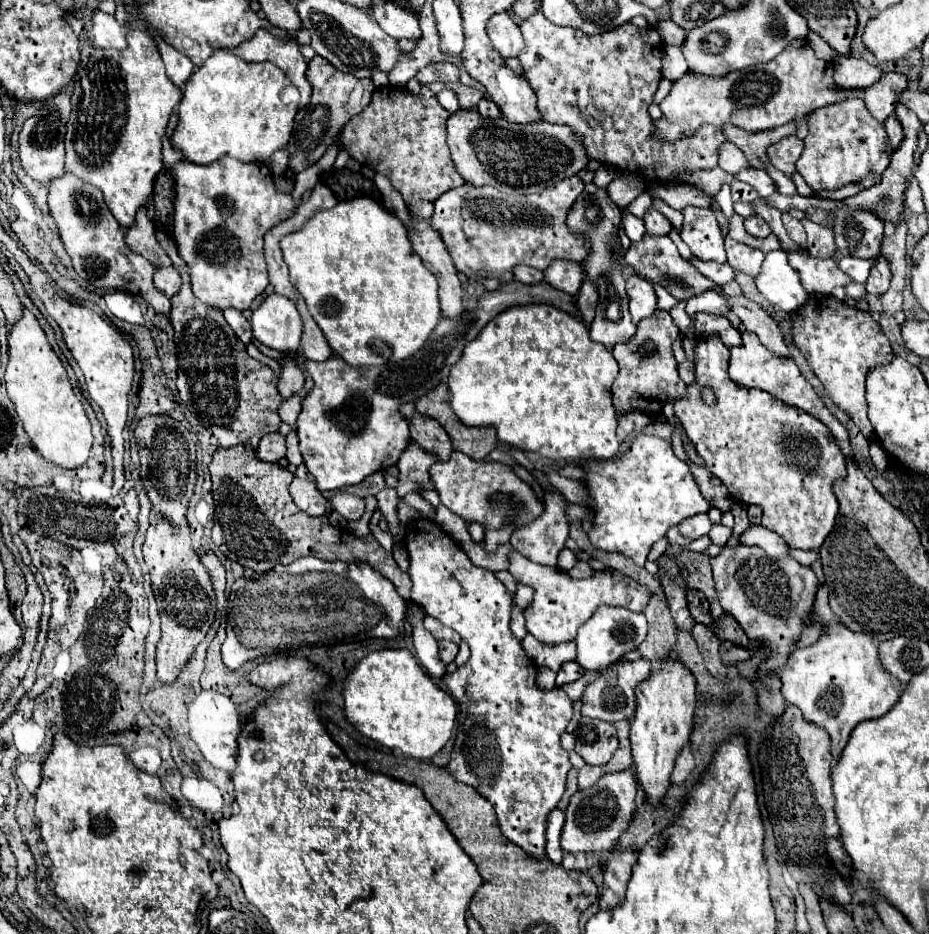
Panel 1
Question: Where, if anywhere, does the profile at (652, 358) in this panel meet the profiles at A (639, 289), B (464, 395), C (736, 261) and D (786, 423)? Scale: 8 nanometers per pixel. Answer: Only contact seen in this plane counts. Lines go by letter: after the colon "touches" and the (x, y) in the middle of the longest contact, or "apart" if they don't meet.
A: touches (647, 317)
B: touches (613, 383)
C: apart
D: touches (682, 398)

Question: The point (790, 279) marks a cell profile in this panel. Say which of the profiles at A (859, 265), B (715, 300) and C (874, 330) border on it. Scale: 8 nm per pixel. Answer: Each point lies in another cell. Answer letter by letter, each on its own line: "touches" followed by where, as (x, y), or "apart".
A: apart
B: apart
C: touches (801, 307)

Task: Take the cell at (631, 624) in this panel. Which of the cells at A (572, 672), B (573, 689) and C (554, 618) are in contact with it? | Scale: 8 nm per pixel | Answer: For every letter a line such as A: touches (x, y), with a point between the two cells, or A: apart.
A: touches (579, 665)
B: touches (594, 670)
C: touches (609, 606)

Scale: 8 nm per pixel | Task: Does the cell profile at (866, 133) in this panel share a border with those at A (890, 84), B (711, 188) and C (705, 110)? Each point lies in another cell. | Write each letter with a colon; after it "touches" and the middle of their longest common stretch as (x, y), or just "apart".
A: touches (869, 111)
B: apart
C: touches (824, 106)

